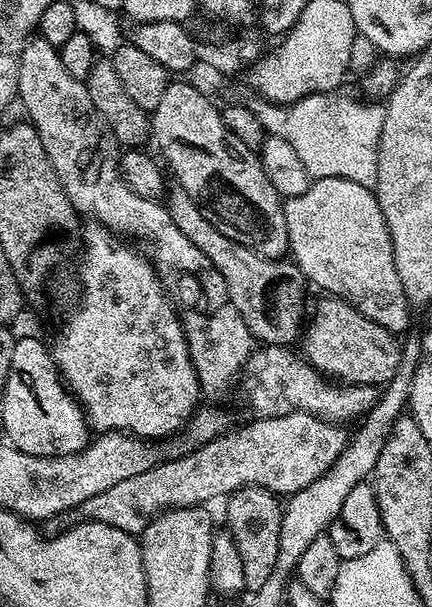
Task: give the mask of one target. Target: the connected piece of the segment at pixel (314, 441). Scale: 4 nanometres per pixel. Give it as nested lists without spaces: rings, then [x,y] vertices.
[[[294,410],[272,418],[256,417],[254,421],[240,430],[228,429],[212,442],[204,442],[188,454],[168,457],[160,461],[158,466],[137,476],[129,476],[129,480],[121,480],[121,484],[113,484],[113,488],[105,488],[105,492],[97,496],[89,496],[89,500],[85,500],[77,508],[78,517],[89,522],[109,524],[113,528],[121,528],[121,532],[139,536],[158,514],[164,514],[167,510],[180,510],[186,506],[202,507],[207,504],[203,502],[211,502],[214,498],[226,499],[244,486],[263,486],[276,496],[290,496],[301,492],[301,488],[309,488],[313,480],[325,476],[337,456],[341,456],[349,437],[342,425],[329,422],[326,418],[318,418],[304,410]]]

